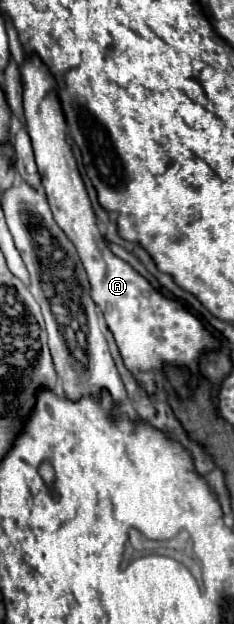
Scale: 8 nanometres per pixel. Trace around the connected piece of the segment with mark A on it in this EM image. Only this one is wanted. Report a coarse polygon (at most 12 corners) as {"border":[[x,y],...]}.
{"border":[[38,55],[20,77],[54,221],[78,249],[126,367],[154,369],[218,341],[108,249],[66,141],[58,83]]}

